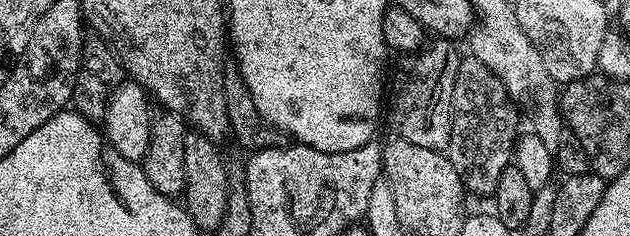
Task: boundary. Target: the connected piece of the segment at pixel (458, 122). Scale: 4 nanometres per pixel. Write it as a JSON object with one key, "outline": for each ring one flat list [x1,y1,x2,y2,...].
{"outline":[[468,54,461,59,458,74,454,74,454,94,452,95,452,133,446,149,449,162,460,175,460,181,469,193,476,196,495,197,498,178,502,178,502,170,513,163,514,149,518,139,516,127,520,124,520,116,516,113,517,101,506,90,502,81,490,71,478,58]]}

